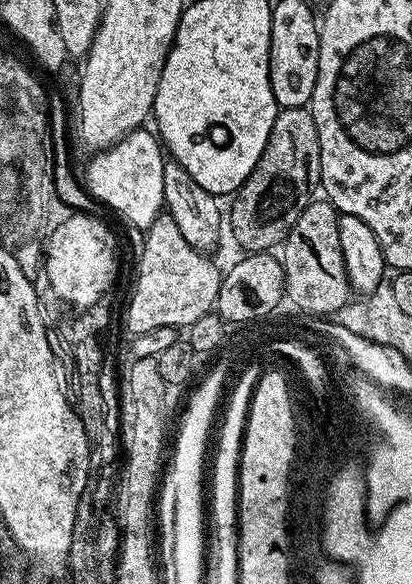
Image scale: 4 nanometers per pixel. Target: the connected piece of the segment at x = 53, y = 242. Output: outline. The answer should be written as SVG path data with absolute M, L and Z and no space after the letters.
M71 212L60 225L51 228L44 243L42 271L53 293L66 303L76 307L95 308L106 293L111 292L111 285L116 277L112 272L116 265L116 237L111 229L100 220L99 216L88 212Z

